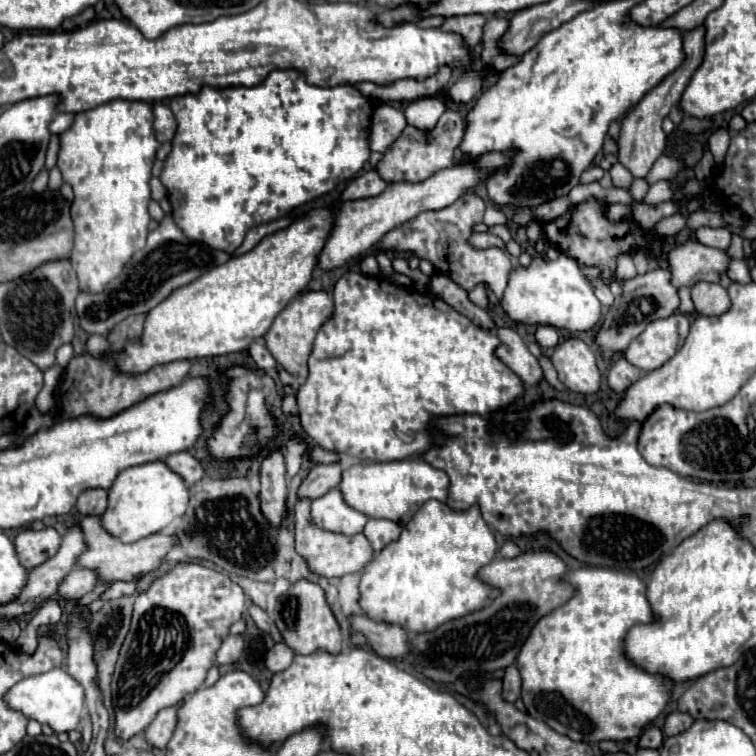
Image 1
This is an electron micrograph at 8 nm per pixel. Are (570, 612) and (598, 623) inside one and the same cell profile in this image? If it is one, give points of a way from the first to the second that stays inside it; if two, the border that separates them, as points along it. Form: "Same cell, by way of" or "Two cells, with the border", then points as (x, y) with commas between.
Same cell, by way of (583, 616)

